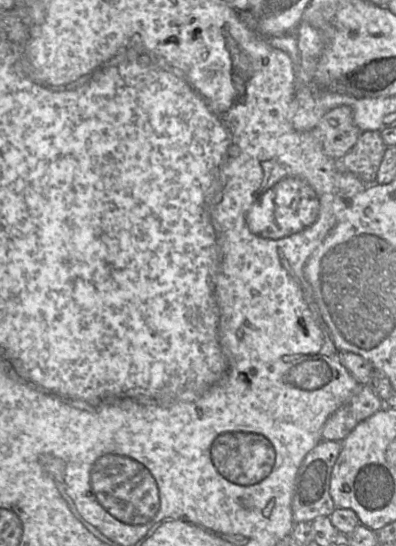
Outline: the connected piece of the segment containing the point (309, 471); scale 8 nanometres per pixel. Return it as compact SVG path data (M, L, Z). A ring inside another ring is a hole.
M320 441L303 459L296 475L292 514L294 523L313 522L316 518L330 517L335 503L330 493L331 474L341 451L341 442Z

